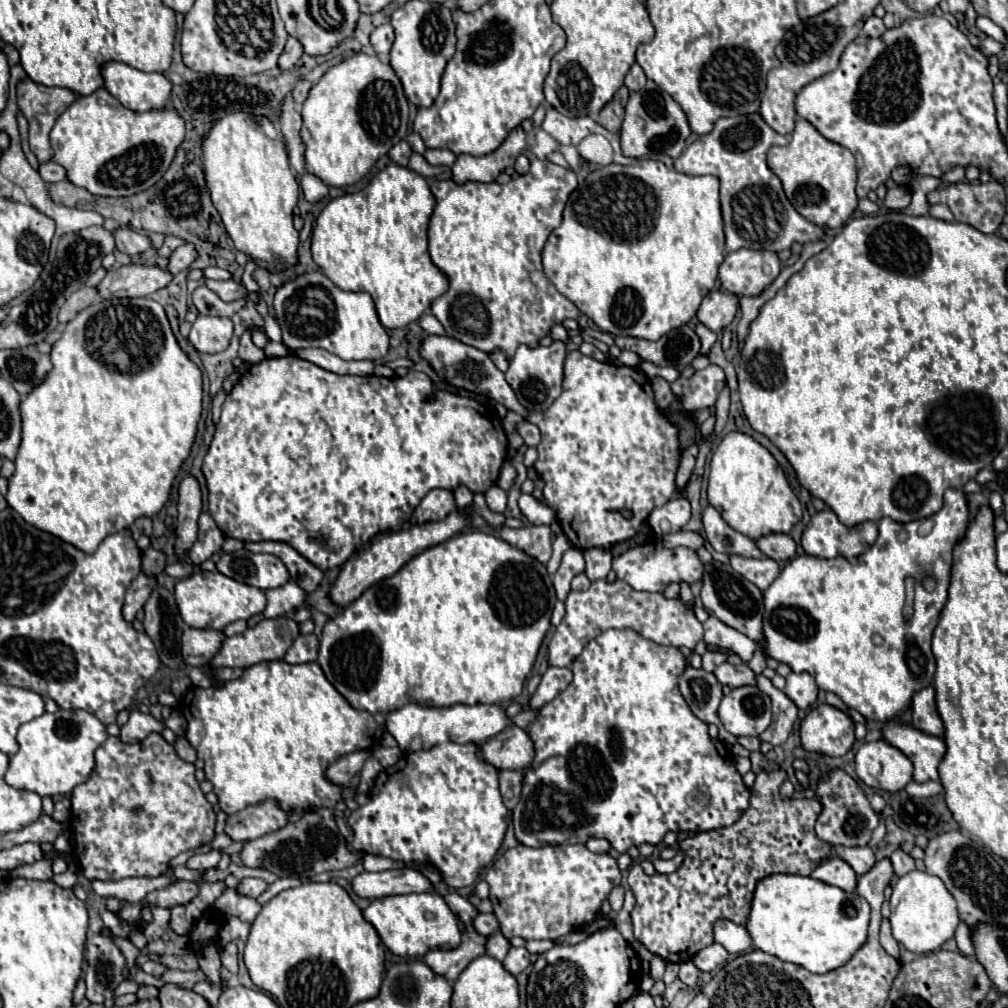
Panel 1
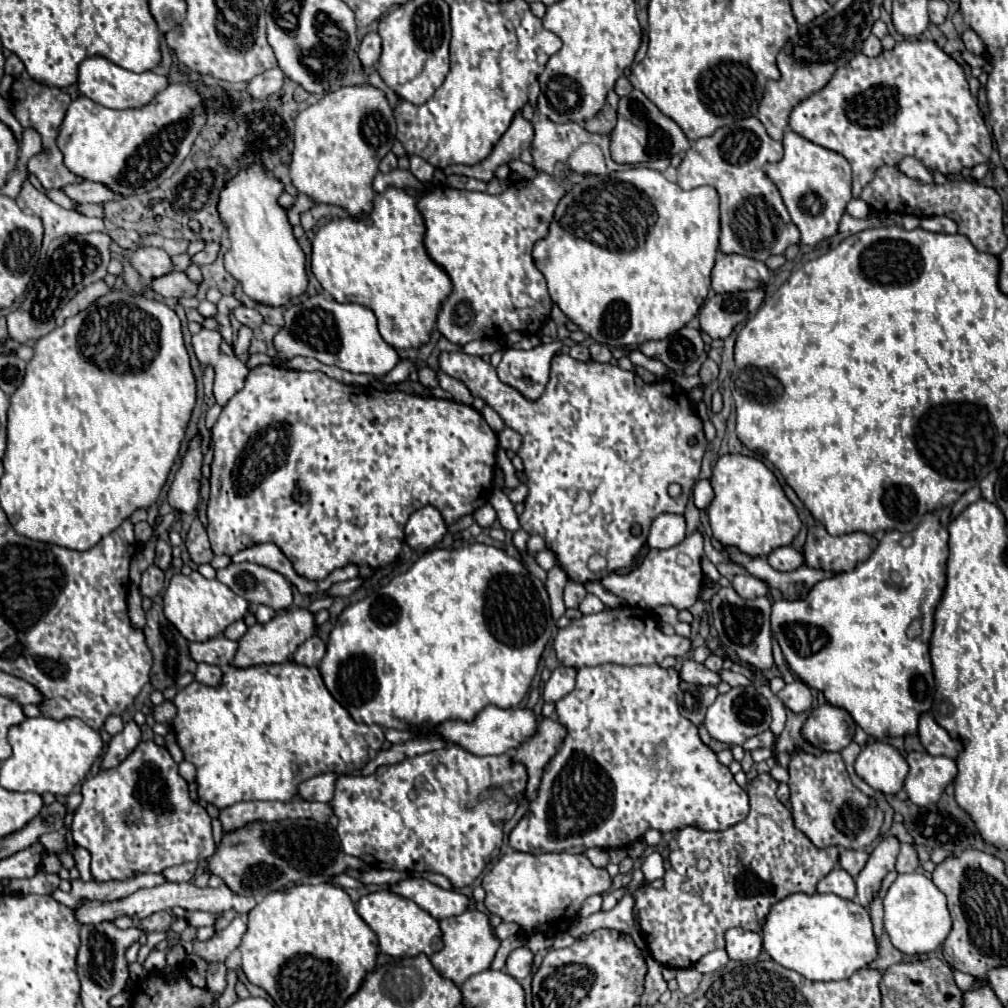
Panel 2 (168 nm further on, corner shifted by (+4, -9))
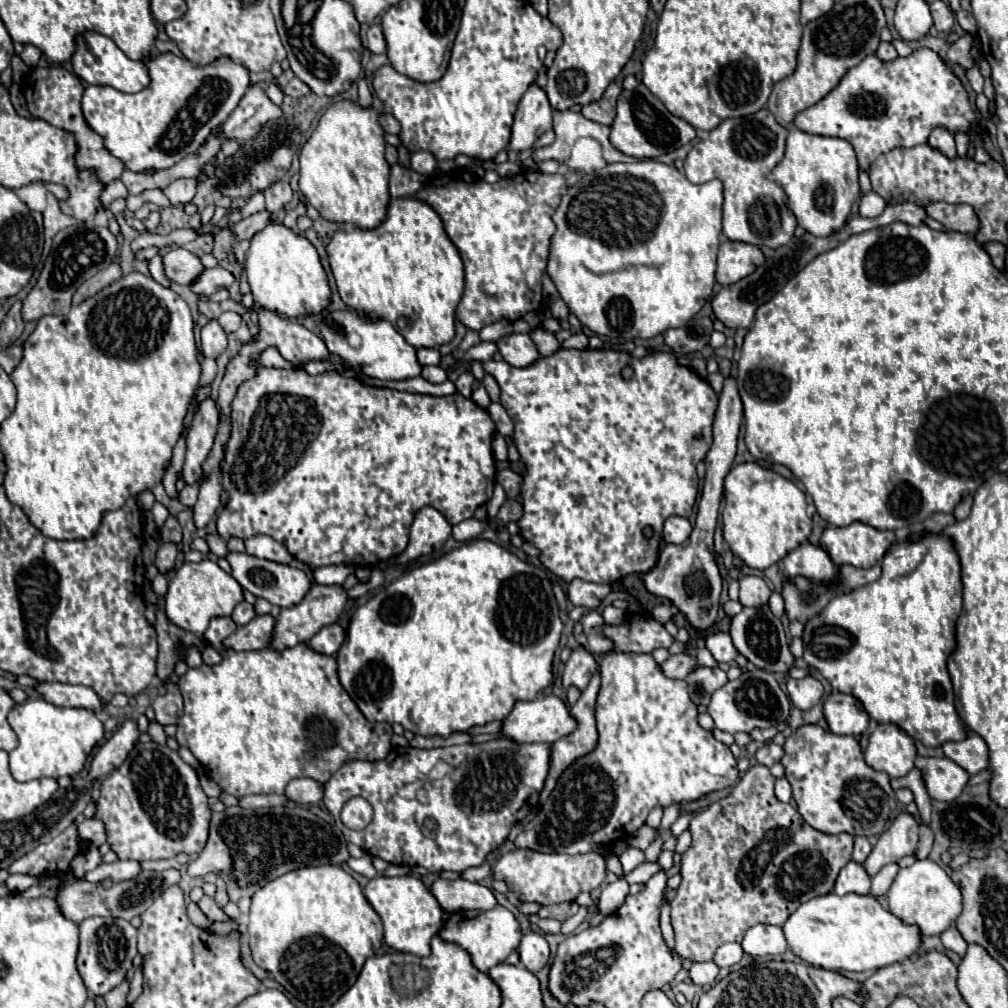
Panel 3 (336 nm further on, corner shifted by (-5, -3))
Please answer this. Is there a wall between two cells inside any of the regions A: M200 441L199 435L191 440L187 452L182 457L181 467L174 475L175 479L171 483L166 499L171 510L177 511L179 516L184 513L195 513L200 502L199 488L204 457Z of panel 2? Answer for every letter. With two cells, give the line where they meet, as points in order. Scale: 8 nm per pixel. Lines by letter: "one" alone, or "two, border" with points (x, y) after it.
A: one

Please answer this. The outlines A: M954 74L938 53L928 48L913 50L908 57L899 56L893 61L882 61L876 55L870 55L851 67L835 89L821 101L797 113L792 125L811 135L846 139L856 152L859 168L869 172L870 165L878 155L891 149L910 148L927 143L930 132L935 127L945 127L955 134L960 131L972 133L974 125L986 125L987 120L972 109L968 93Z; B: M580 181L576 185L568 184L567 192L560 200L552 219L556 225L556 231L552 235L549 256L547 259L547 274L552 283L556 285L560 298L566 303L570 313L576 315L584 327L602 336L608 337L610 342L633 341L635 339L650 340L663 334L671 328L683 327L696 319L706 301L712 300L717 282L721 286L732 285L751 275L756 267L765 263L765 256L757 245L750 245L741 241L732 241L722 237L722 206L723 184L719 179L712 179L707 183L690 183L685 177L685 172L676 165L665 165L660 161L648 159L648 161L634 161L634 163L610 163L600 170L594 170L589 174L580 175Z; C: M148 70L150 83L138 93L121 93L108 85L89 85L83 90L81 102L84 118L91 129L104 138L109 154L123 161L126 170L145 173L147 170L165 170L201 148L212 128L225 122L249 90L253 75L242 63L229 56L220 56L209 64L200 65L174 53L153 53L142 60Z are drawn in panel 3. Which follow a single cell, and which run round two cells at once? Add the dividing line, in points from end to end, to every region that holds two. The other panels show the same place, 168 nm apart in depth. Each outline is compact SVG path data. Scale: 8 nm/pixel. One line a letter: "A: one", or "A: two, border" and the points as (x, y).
A: one
B: two, border (722, 237), (716, 253), (715, 281)
C: one

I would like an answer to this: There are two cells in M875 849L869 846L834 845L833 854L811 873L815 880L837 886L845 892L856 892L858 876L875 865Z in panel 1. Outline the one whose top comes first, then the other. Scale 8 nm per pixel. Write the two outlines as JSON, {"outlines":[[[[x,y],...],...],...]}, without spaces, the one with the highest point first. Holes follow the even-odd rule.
{"outlines":[[[[834,845],[833,854],[841,858],[853,868],[857,876],[862,876],[875,865],[875,849],[869,846],[848,847]]],[[[834,854],[831,855],[830,859],[819,864],[811,873],[811,877],[825,882],[825,884],[837,886],[837,888],[841,888],[845,892],[856,892],[857,873],[845,860],[838,858]]]]}

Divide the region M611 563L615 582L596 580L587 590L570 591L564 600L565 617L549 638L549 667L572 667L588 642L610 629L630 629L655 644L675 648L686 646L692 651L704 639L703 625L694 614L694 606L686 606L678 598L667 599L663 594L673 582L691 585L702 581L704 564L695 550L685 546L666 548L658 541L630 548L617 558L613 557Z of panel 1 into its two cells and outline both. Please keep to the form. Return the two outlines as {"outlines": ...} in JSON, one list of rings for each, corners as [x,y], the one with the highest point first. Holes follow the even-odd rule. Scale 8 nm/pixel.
{"outlines":[[[[660,541],[630,548],[617,558],[613,557],[611,563],[611,571],[615,572],[616,579],[627,582],[638,592],[663,593],[673,582],[686,582],[691,585],[702,581],[704,573],[704,564],[695,550],[685,546],[666,548]]],[[[606,579],[596,580],[587,590],[570,591],[564,604],[565,617],[549,638],[549,667],[572,667],[588,642],[610,629],[630,629],[655,644],[675,648],[686,646],[692,651],[704,639],[703,625],[694,614],[694,606],[686,606],[678,598],[667,599],[663,593],[635,591],[623,580],[616,579],[612,583]]]]}

